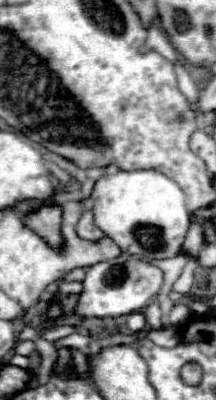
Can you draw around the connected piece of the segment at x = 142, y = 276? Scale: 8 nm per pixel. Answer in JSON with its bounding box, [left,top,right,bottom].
[75,254,163,318]

